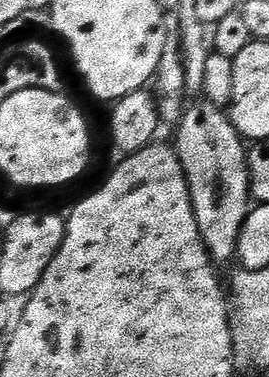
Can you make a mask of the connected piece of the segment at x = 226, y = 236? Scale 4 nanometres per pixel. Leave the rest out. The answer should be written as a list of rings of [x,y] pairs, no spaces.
[[[205,99],[195,100],[185,108],[176,132],[174,146],[184,167],[201,238],[212,261],[220,265],[232,261],[237,256],[240,229],[252,205],[245,140],[231,123],[229,114]]]

